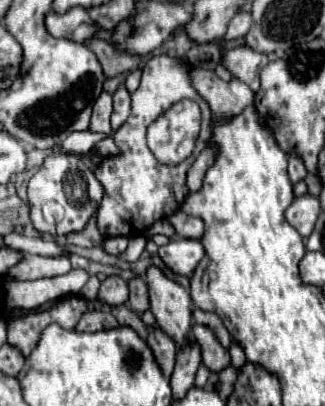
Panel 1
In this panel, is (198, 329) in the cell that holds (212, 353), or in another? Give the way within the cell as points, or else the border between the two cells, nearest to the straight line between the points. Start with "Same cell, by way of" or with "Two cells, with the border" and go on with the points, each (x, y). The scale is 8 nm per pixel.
Same cell, by way of (208, 341)

